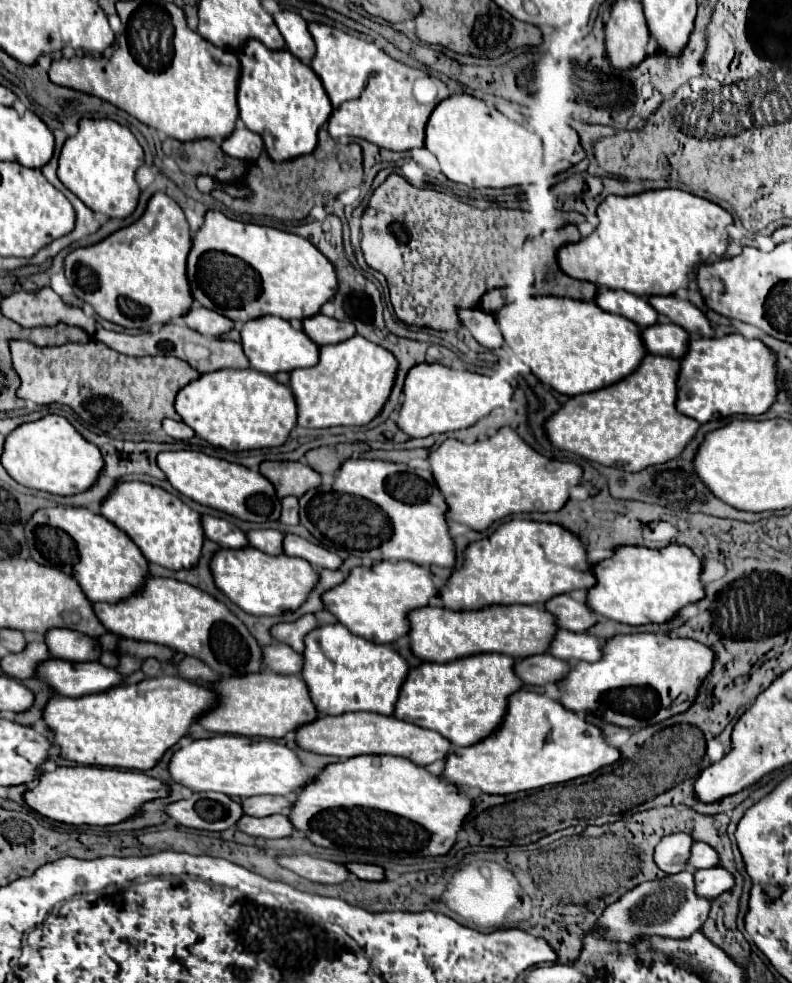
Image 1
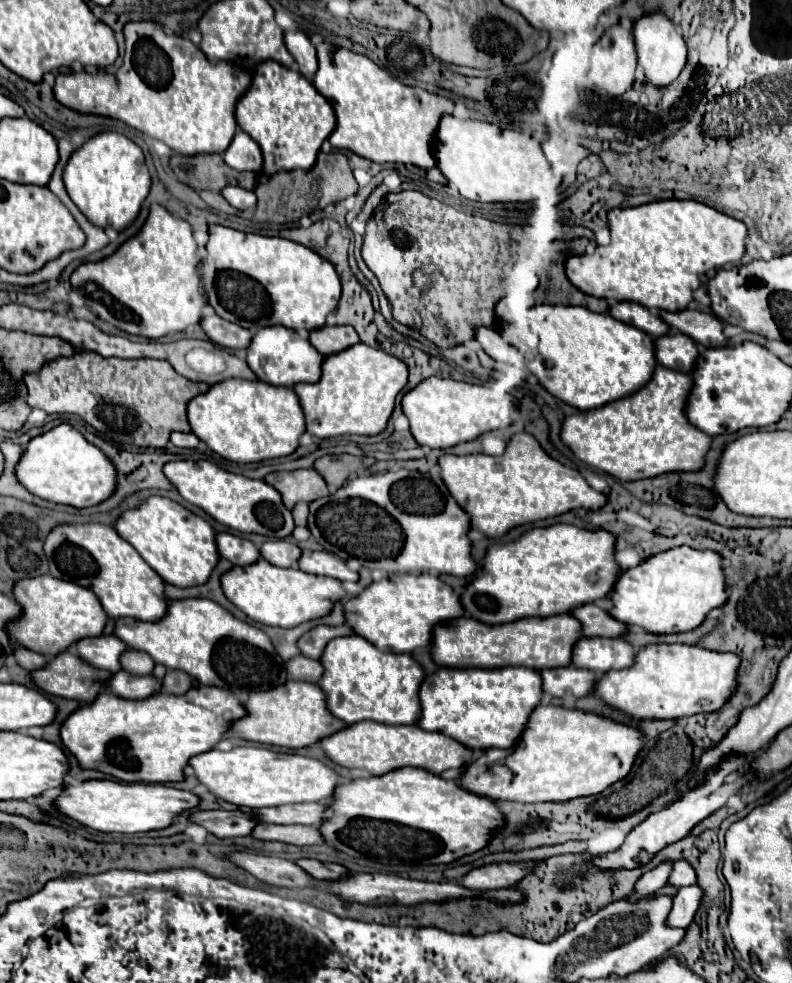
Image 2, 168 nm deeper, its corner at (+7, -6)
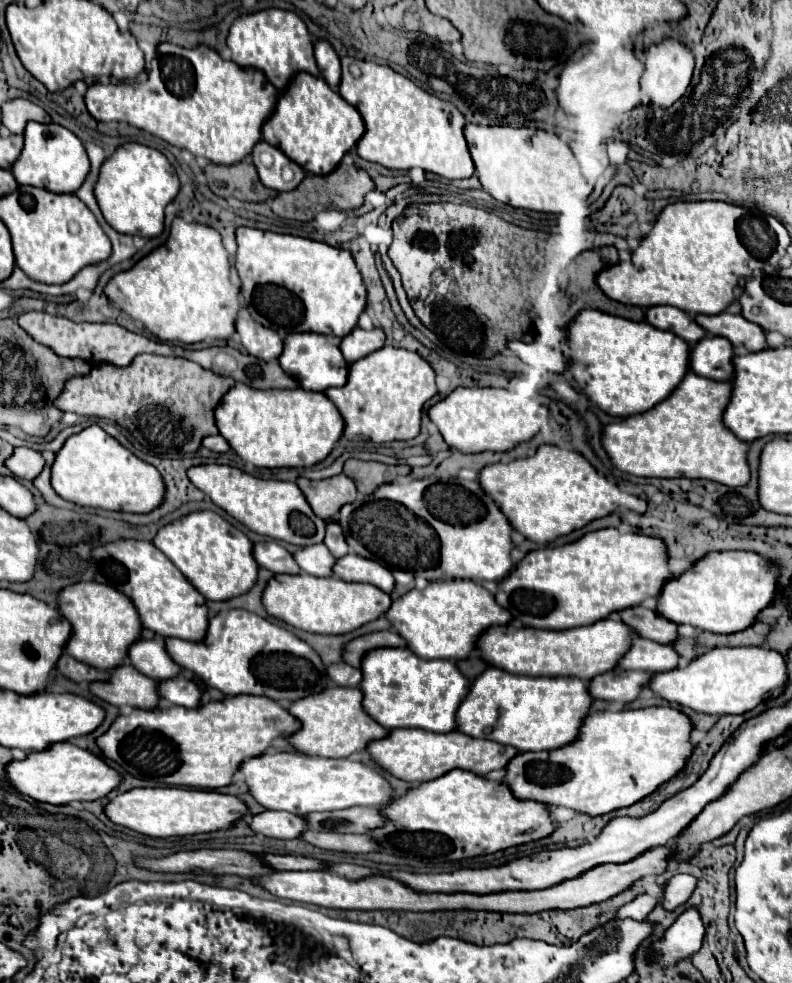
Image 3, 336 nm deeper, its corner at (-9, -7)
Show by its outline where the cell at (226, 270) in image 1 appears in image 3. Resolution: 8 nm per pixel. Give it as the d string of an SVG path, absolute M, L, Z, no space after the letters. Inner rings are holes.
M238 228L236 230L236 270L244 286L252 284L250 294L246 296L248 312L252 318L266 328L280 332L282 336L288 332L318 332L332 334L344 338L348 332L356 328L358 316L366 306L366 288L362 284L362 276L354 264L354 258L348 250L332 248L324 242L290 236L290 234L274 234L254 228Z

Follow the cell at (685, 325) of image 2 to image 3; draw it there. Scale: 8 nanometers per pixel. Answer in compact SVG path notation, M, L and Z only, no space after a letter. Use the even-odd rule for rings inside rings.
M720 312L716 316L698 314L698 316L694 316L694 320L708 334L722 336L722 338L730 340L730 344L736 350L760 352L760 350L768 348L762 328L758 324L754 324L754 322L748 322L740 314L728 314L728 312Z

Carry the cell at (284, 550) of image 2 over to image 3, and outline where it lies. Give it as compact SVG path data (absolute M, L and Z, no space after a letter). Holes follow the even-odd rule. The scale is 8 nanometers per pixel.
M324 544L300 548L298 552L294 552L294 560L300 570L310 576L332 576L332 564L336 562L332 554L328 562L328 548Z

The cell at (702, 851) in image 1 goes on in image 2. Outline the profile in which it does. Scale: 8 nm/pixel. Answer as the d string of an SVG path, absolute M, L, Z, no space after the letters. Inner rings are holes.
M674 863L672 873L668 877L668 883L674 885L674 887L694 885L696 883L696 873L692 871L692 867L688 867L688 863Z

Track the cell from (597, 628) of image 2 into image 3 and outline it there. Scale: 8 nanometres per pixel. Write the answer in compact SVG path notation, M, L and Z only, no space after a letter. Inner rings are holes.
M632 606L632 608L620 610L616 614L636 636L644 636L658 644L670 644L676 638L678 626L660 618L654 610L648 610L642 606Z

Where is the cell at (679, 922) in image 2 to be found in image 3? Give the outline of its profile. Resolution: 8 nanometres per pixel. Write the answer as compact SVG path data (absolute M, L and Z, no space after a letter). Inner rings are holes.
M686 908L676 922L664 932L664 938L654 942L654 950L658 952L656 964L672 966L680 958L692 956L704 938L704 924L698 908Z

